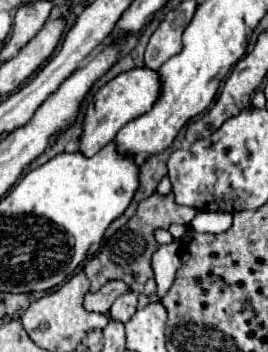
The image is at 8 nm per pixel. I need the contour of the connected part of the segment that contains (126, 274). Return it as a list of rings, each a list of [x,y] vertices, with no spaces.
[[[153,193],[149,199],[143,199],[139,203],[133,219],[129,219],[129,223],[125,227],[121,227],[111,239],[107,239],[103,249],[93,259],[87,261],[85,275],[91,281],[91,291],[93,293],[99,291],[105,283],[109,283],[113,279],[121,279],[131,287],[145,285],[145,281],[153,277],[151,255],[159,249],[159,243],[155,241],[155,235],[153,235],[155,229],[169,229],[169,225],[173,225],[173,223],[189,225],[197,213],[199,211],[195,207],[177,205],[173,199],[173,193],[169,193],[169,195]]]

